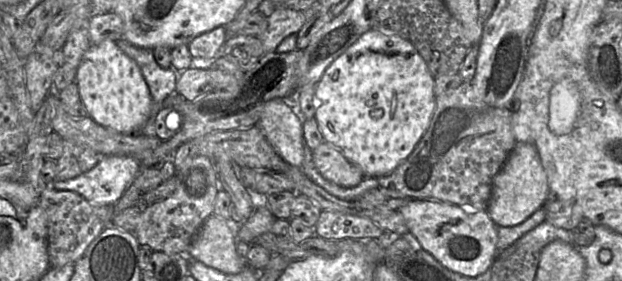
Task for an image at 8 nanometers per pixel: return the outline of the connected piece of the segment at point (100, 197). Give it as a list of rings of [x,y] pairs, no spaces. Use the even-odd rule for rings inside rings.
[[[105,155],[91,170],[52,184],[56,190],[77,192],[94,205],[114,206],[140,170],[132,156]]]

